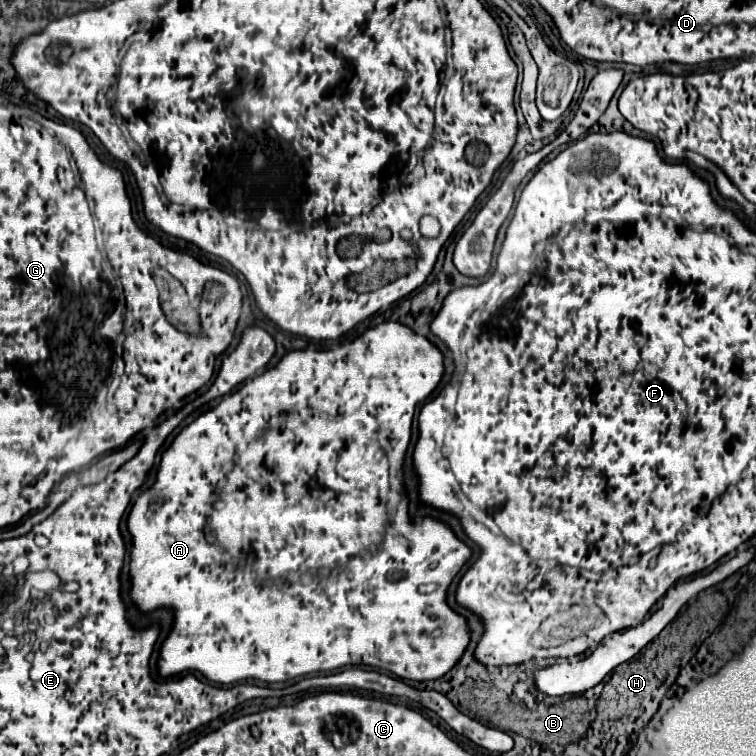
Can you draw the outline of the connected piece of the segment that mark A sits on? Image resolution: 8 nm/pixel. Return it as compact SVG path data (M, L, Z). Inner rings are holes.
M380 323L372 329L364 330L354 341L336 342L329 349L290 351L276 367L254 377L236 393L222 397L214 409L202 413L194 423L180 431L174 443L162 453L156 483L140 493L128 517L128 529L132 535L130 595L140 611L172 607L176 613L174 627L160 649L158 671L162 677L178 675L182 671L200 671L206 679L222 685L250 679L280 683L310 673L334 671L346 665L368 665L386 669L402 679L428 681L442 677L458 663L460 655L468 647L470 635L466 619L446 605L446 589L460 567L470 559L472 551L458 537L454 537L448 525L440 521L426 517L412 525L408 519L407 498L389 515L389 523L386 523L388 519L384 507L390 487L388 453L402 453L404 457L410 442L414 407L436 389L442 373L442 353L426 337L416 335L400 323ZM402 427L406 427L406 435L400 433ZM214 547L228 553L228 557L224 557L222 561L214 561Z

